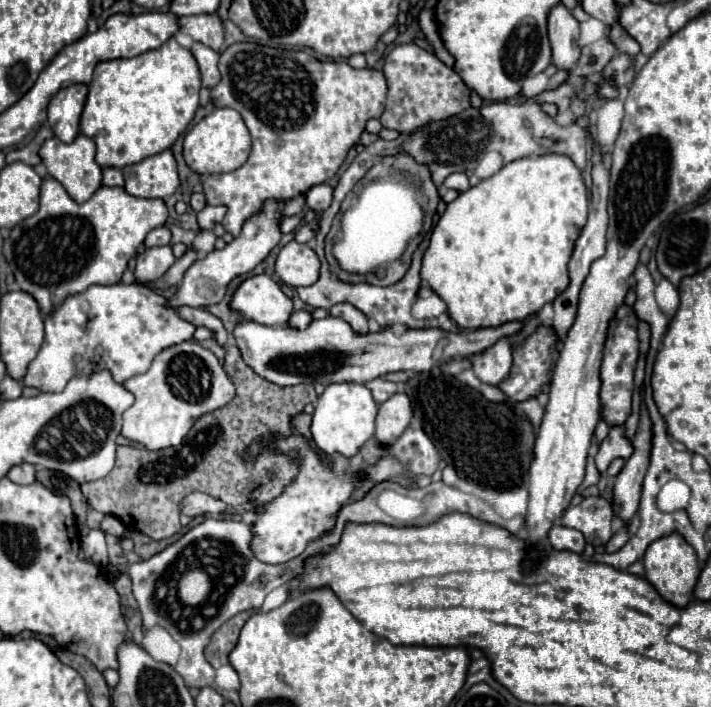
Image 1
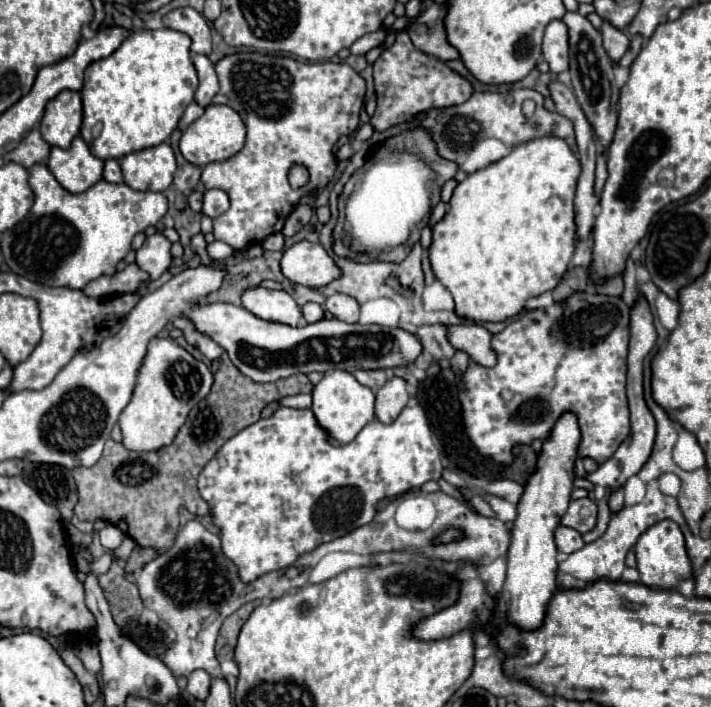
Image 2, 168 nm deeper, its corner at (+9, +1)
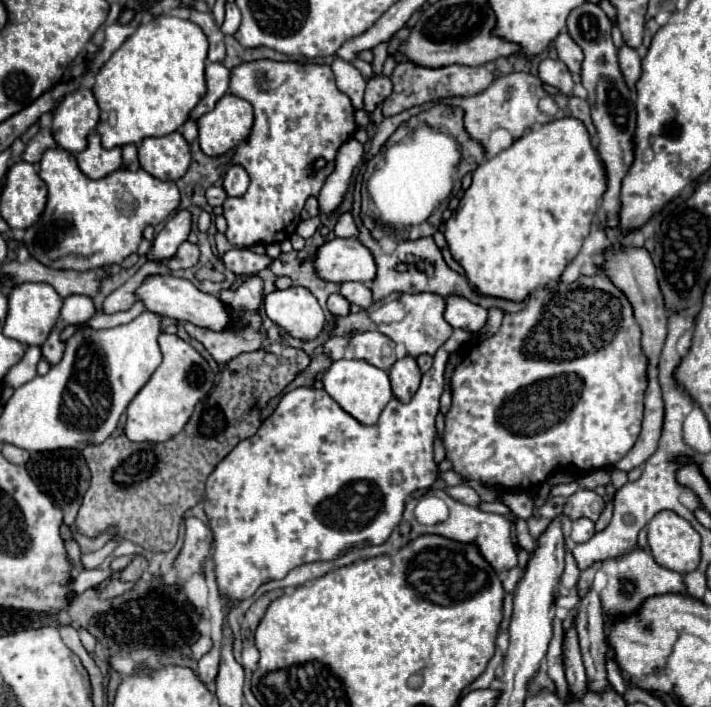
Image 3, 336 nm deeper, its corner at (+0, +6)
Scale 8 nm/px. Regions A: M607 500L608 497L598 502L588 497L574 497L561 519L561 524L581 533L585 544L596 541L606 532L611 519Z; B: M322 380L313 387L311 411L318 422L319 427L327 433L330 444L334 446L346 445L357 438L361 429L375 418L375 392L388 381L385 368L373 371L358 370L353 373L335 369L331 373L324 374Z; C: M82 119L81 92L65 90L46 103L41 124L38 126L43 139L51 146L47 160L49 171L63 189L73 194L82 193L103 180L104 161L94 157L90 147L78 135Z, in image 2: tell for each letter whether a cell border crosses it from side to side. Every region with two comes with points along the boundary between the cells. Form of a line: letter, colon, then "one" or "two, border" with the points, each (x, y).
A: two, border (597, 502), (596, 522), (583, 535)
B: two, border (353, 374), (359, 382), (375, 391)
C: two, border (78, 135), (66, 148), (51, 146)

